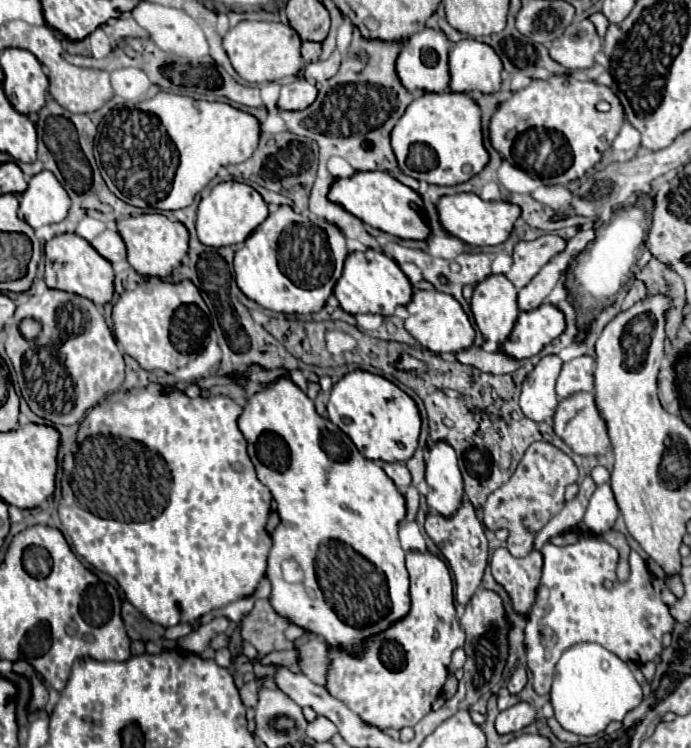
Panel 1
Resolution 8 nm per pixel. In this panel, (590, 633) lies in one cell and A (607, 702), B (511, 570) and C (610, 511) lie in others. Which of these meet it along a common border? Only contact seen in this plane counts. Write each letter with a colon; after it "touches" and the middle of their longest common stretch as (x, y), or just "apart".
A: touches (574, 645)
B: touches (541, 569)
C: touches (588, 528)

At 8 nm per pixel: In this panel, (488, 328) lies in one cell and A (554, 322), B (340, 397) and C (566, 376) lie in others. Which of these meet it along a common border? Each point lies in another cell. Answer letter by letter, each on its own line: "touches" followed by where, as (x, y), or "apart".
A: touches (513, 328)
B: apart
C: apart

